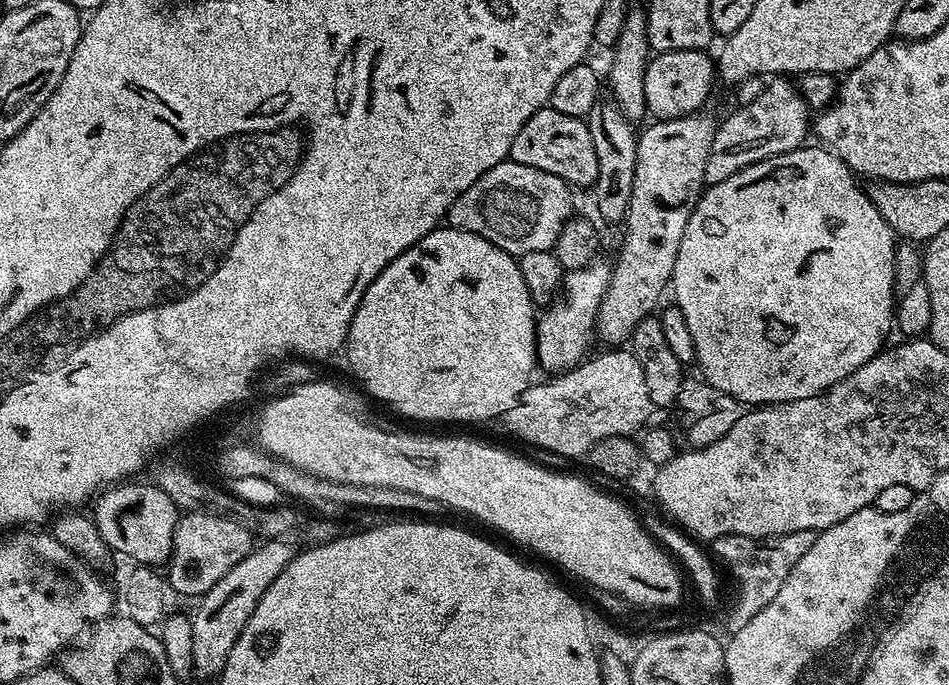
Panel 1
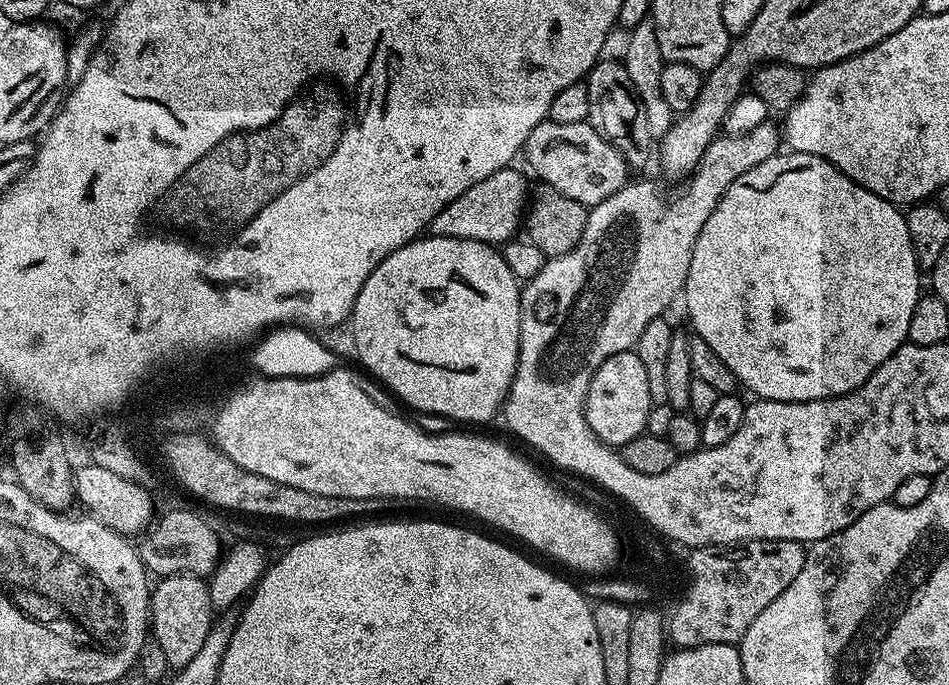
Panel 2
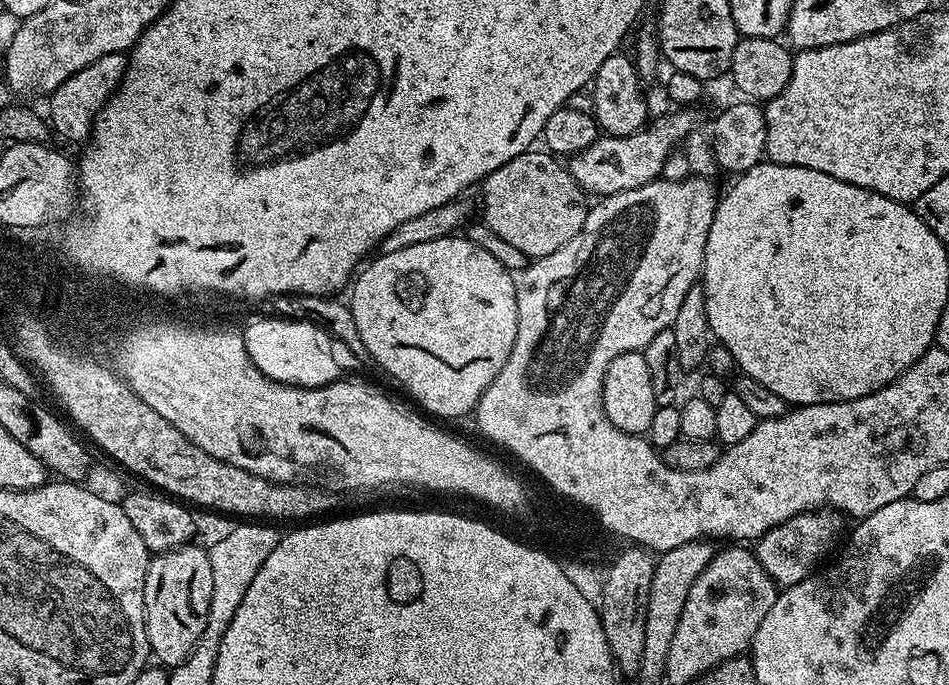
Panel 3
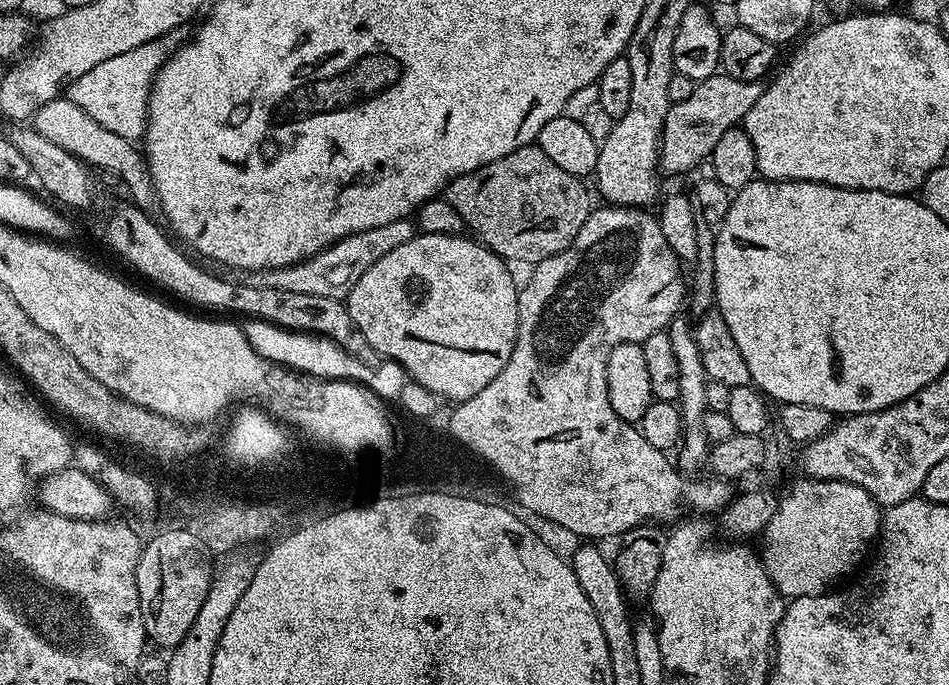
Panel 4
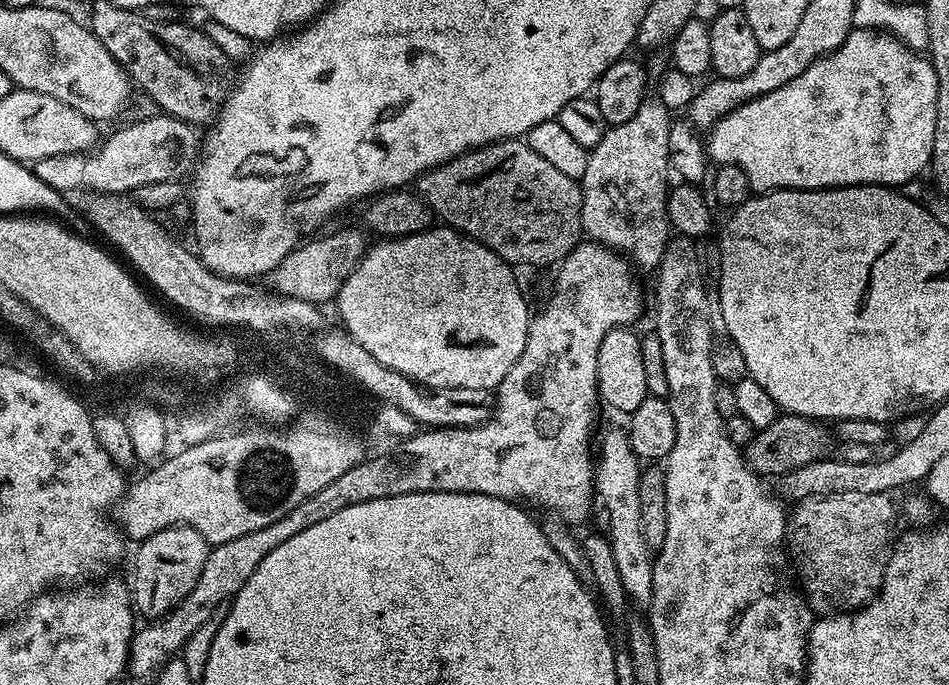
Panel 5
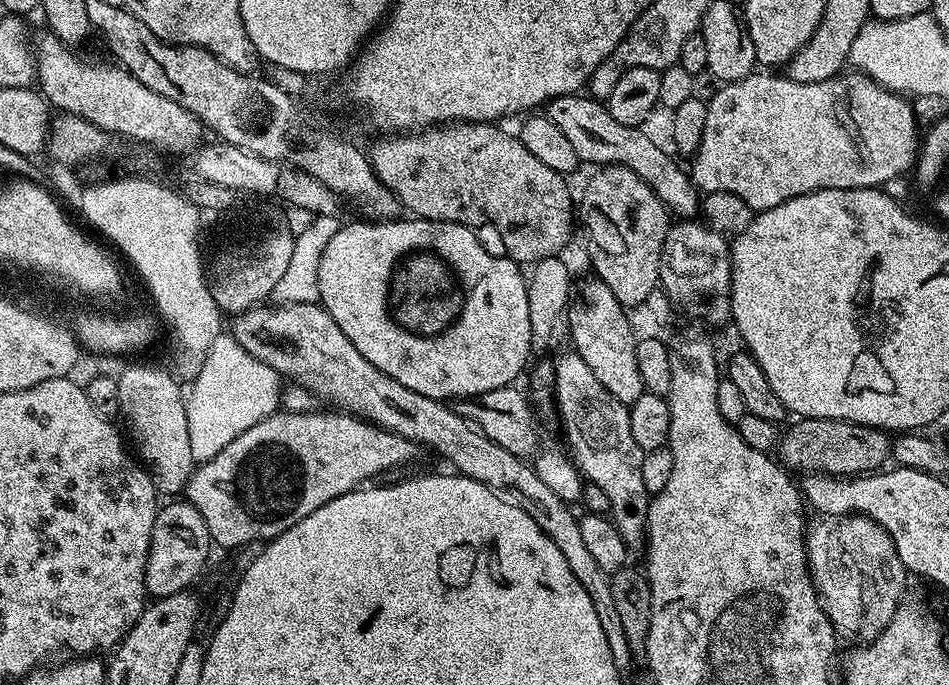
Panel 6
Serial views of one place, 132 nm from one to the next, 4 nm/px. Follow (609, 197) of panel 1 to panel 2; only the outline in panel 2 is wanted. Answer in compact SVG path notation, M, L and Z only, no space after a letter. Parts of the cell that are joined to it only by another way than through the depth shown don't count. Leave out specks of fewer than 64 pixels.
M619 59L597 60L596 65L588 71L586 83L590 94L590 114L587 123L591 124L598 134L602 134L604 140L609 140L633 169L642 167L648 160L648 151L651 148L653 151L654 141L646 130L646 113L642 100L630 82L623 63Z

